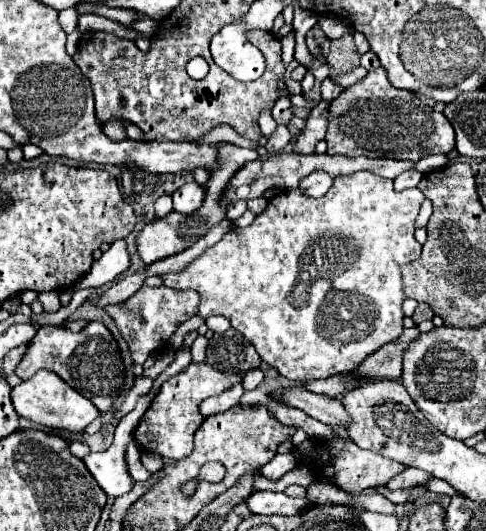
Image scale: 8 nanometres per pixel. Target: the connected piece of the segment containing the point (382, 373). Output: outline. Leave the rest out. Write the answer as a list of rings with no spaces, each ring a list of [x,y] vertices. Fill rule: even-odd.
[[[417,327],[405,329],[399,339],[383,345],[379,351],[369,355],[357,367],[357,375],[365,377],[365,379],[399,379],[401,377],[403,349],[407,349],[407,345],[417,337],[419,337]]]

